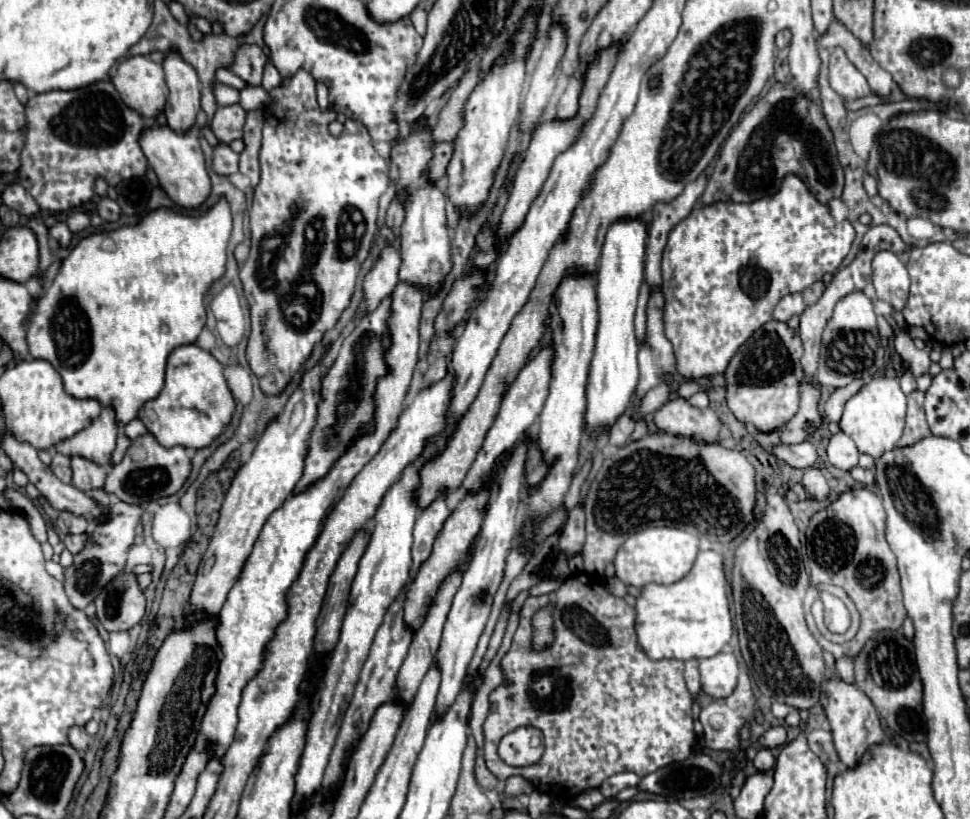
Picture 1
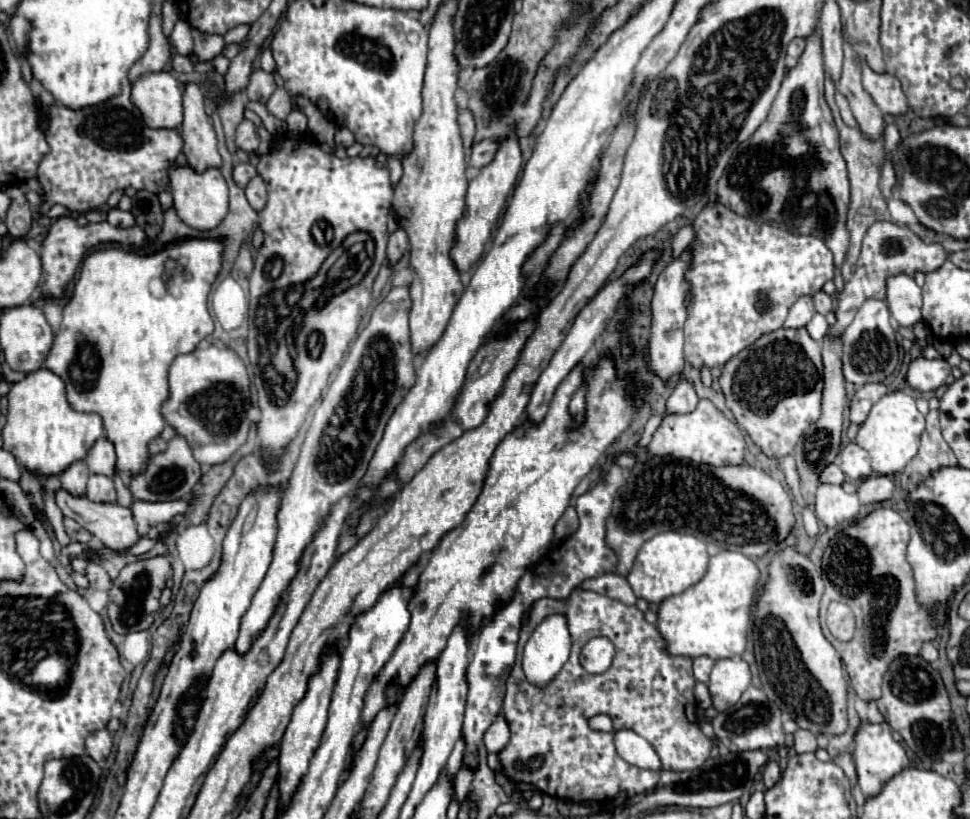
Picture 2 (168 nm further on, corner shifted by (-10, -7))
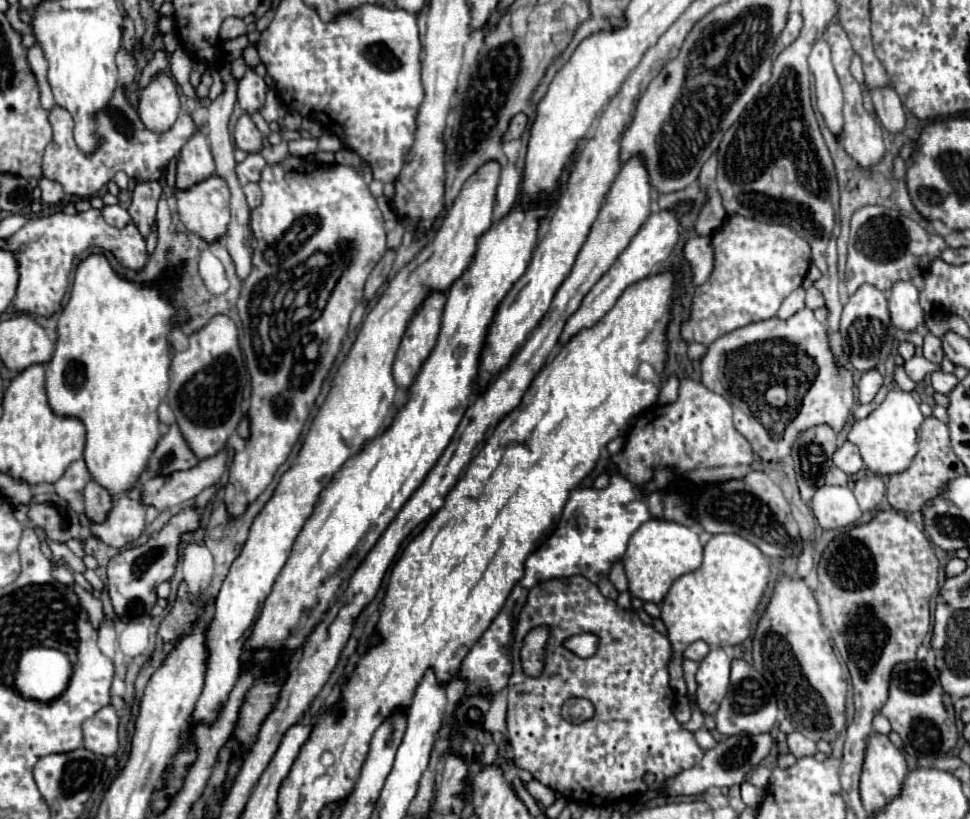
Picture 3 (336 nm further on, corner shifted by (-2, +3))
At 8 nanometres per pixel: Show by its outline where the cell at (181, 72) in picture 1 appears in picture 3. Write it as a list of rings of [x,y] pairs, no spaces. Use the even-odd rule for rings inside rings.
[[[195,132],[181,150],[177,162],[177,188],[187,190],[215,174],[215,162],[211,158],[209,142],[201,132]]]

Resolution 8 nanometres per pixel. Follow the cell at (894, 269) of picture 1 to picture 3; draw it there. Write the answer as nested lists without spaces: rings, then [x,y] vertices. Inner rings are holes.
[[[897,282],[889,296],[889,312],[895,328],[903,332],[913,332],[923,324],[925,312],[919,304],[919,290],[913,282]]]

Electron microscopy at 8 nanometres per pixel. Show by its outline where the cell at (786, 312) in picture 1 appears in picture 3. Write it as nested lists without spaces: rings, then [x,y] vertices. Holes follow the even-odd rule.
[[[797,288],[797,290],[793,290],[793,292],[783,300],[777,316],[783,318],[783,320],[787,320],[789,316],[793,316],[795,312],[799,312],[799,310],[803,310],[803,308],[805,308],[805,290],[803,290],[803,288]]]

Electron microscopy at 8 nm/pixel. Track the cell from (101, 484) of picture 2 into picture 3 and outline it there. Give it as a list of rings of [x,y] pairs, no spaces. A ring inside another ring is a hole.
[[[89,482],[85,486],[85,514],[93,524],[101,524],[107,520],[107,514],[113,506],[113,498],[105,488],[101,488],[97,482]]]

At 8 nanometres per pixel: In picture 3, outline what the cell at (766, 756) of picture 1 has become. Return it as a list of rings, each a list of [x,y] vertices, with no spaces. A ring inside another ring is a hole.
[[[759,766],[753,770],[753,776],[751,776],[751,784],[757,786],[757,788],[765,788],[767,782],[769,782],[769,776],[771,776],[771,770],[767,770],[765,766]]]

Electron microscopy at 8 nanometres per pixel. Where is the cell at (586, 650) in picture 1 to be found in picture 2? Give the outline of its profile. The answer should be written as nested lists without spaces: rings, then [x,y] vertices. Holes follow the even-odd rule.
[[[575,588],[567,602],[553,598],[541,598],[535,602],[529,622],[521,628],[517,660],[505,686],[503,714],[509,724],[511,738],[499,752],[499,762],[501,772],[511,784],[529,782],[543,794],[571,802],[605,802],[619,790],[625,790],[627,796],[635,796],[655,788],[659,772],[627,764],[615,750],[613,732],[601,732],[589,726],[589,718],[597,714],[609,714],[615,732],[633,730],[643,736],[659,754],[663,770],[695,770],[709,758],[711,740],[701,732],[697,722],[691,658],[665,654],[661,634],[653,624],[645,622],[643,612],[637,606],[627,606],[609,596]],[[553,612],[563,612],[567,616],[573,648],[561,672],[547,686],[535,686],[521,674],[521,652],[533,628]],[[599,636],[613,642],[615,660],[607,672],[589,674],[579,664],[579,654],[587,640]],[[533,754],[541,754],[545,758],[539,772],[521,772],[515,768],[517,760],[529,760]]]

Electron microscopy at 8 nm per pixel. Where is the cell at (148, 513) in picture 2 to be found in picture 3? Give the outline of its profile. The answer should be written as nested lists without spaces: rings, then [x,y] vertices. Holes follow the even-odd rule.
[[[227,448],[219,454],[201,460],[191,470],[181,470],[171,476],[153,476],[143,486],[143,504],[155,506],[161,510],[179,508],[185,502],[191,502],[201,490],[213,486],[227,464]]]

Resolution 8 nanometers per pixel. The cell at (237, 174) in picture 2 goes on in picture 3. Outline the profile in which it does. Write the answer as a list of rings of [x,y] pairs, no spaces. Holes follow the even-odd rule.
[[[249,154],[241,164],[237,164],[237,176],[239,182],[245,186],[249,182],[259,182],[261,180],[261,172],[267,166],[267,162],[263,160],[261,154]]]

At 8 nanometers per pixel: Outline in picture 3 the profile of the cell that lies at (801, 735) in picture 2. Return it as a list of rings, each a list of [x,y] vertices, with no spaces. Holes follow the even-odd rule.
[[[793,732],[787,736],[787,744],[789,744],[789,750],[795,758],[803,758],[803,756],[813,756],[817,754],[817,744],[811,742],[809,738],[805,738],[803,734],[799,732]]]

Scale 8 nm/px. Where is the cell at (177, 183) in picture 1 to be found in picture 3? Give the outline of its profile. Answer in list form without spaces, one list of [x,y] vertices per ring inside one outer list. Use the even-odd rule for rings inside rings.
[[[211,176],[191,186],[189,190],[173,190],[173,196],[177,200],[179,218],[187,226],[187,230],[201,236],[207,244],[219,242],[225,236],[229,224],[229,196],[231,196],[227,182],[223,182],[219,176]]]

